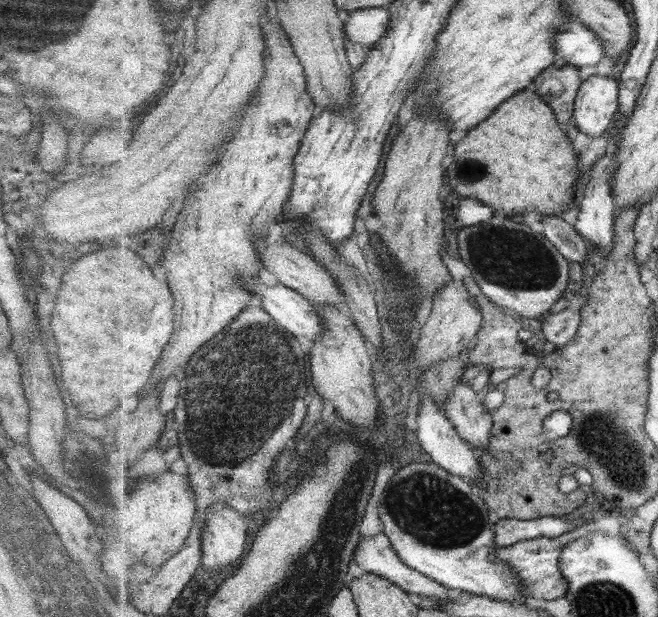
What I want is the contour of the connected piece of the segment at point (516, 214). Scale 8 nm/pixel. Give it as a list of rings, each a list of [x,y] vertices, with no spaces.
[[[523,90],[519,91],[519,94],[512,95],[510,99],[498,107],[495,114],[493,114],[489,120],[485,120],[483,124],[479,124],[477,128],[473,128],[473,130],[469,132],[469,136],[457,144],[457,148],[453,148],[452,146],[451,152],[455,152],[455,154],[452,153],[450,155],[450,160],[446,165],[446,175],[449,184],[453,186],[455,192],[459,192],[463,198],[477,198],[477,200],[481,200],[485,205],[497,208],[497,210],[503,210],[503,213],[507,217],[516,219],[520,219],[520,217],[524,216],[525,212],[529,210],[535,211],[541,216],[560,216],[563,212],[575,206],[577,197],[575,185],[577,185],[577,180],[579,179],[579,151],[575,150],[575,146],[573,146],[571,138],[567,136],[565,128],[559,124],[558,116],[555,114],[554,109],[552,109],[551,105],[547,104],[547,101],[543,100],[536,91]]]

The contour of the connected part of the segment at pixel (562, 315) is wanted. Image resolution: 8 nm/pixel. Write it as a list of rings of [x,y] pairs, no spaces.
[[[566,291],[563,292],[563,297],[569,301],[568,306],[558,313],[548,315],[541,323],[545,339],[558,349],[563,348],[575,336],[581,318],[580,309],[587,300],[587,294],[577,295]]]

